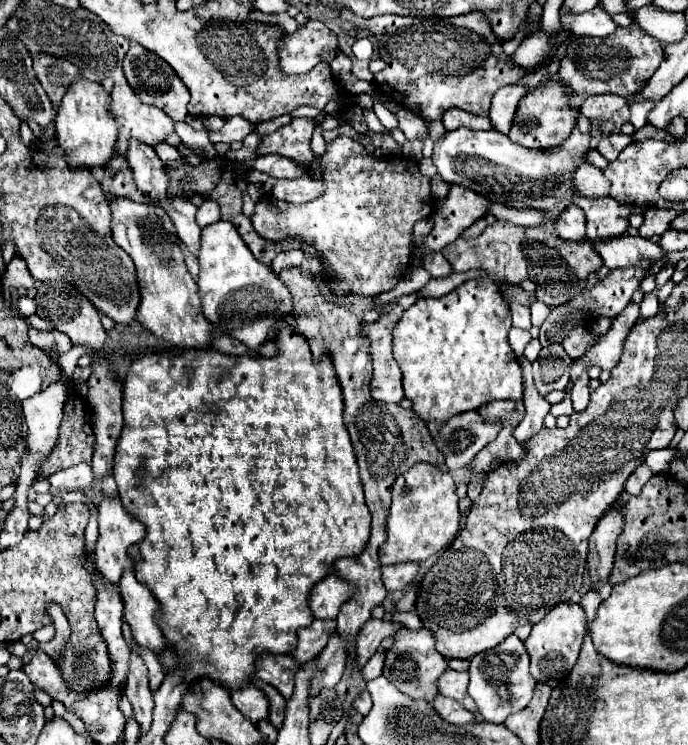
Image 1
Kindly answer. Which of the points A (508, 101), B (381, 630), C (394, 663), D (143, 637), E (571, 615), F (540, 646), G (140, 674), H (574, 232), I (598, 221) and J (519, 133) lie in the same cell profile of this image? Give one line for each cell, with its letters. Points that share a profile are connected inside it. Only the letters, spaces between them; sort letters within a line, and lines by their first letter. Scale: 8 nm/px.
A
B
C
D
E F
G
H
I
J

